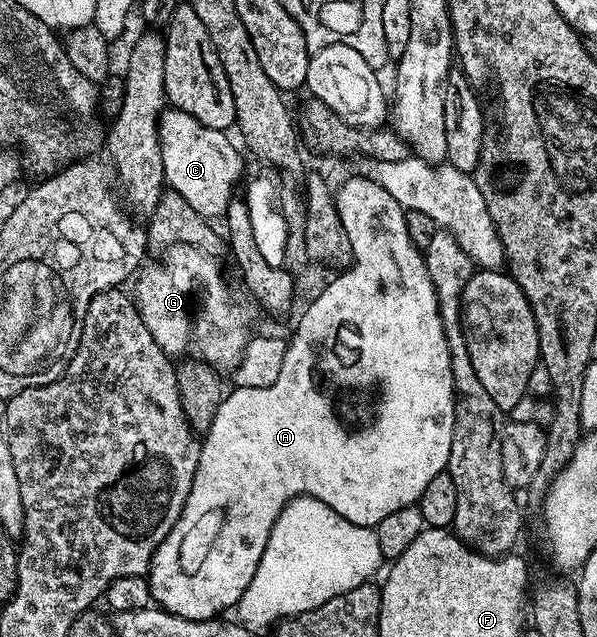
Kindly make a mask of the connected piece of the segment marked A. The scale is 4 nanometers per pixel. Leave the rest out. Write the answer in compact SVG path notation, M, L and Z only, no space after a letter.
M358 174L358 176L352 177L351 180L344 181L342 185L337 185L334 201L336 202L336 210L342 213L344 230L348 230L348 242L352 249L352 263L345 270L339 271L342 273L303 310L302 317L299 318L298 325L294 328L294 333L288 336L284 362L280 368L280 378L276 378L276 382L272 382L272 386L234 388L223 395L220 410L216 410L216 418L212 418L212 426L204 433L204 439L201 441L202 449L200 450L200 458L196 466L192 490L184 502L184 510L180 514L176 526L172 526L172 530L164 538L164 542L160 542L160 546L154 552L154 557L150 559L148 579L150 581L151 601L157 607L165 610L165 612L171 612L185 620L213 620L221 617L223 614L229 613L226 611L229 608L231 611L237 605L238 599L244 594L244 590L248 590L248 582L252 582L252 578L256 574L256 566L260 566L260 558L264 558L264 546L268 546L268 538L272 534L272 526L276 526L276 518L280 518L280 510L284 510L284 506L289 500L295 500L298 496L311 496L320 502L324 502L324 506L332 506L332 510L336 510L336 514L340 514L340 518L344 518L356 526L374 528L376 524L380 523L382 518L387 518L388 514L393 514L396 510L400 510L402 507L408 507L410 504L417 504L420 494L424 494L424 486L428 486L428 482L432 482L432 478L436 478L436 474L447 471L450 462L450 451L452 450L452 430L454 429L454 379L452 378L452 362L448 358L448 342L444 338L444 326L440 322L440 310L436 302L436 290L432 286L432 280L428 278L428 270L426 269L426 261L423 253L418 251L408 236L406 213L398 205L396 198L392 198L392 194L388 194L388 190L384 190L384 186L372 182L364 174Z

